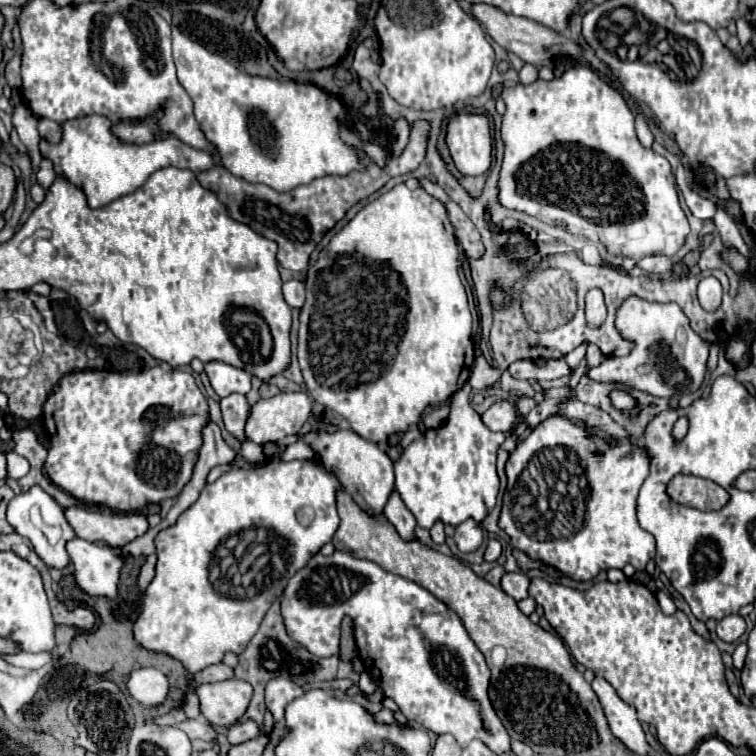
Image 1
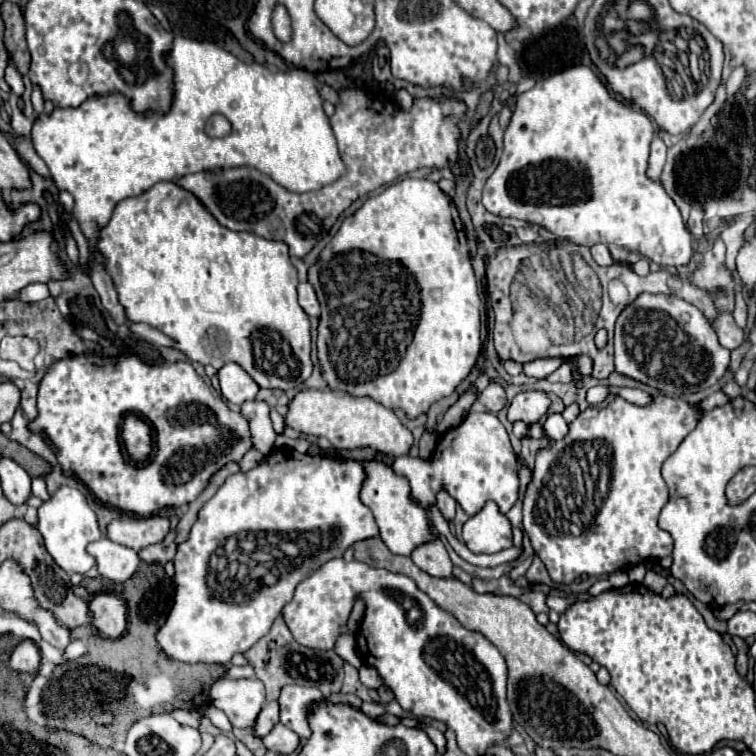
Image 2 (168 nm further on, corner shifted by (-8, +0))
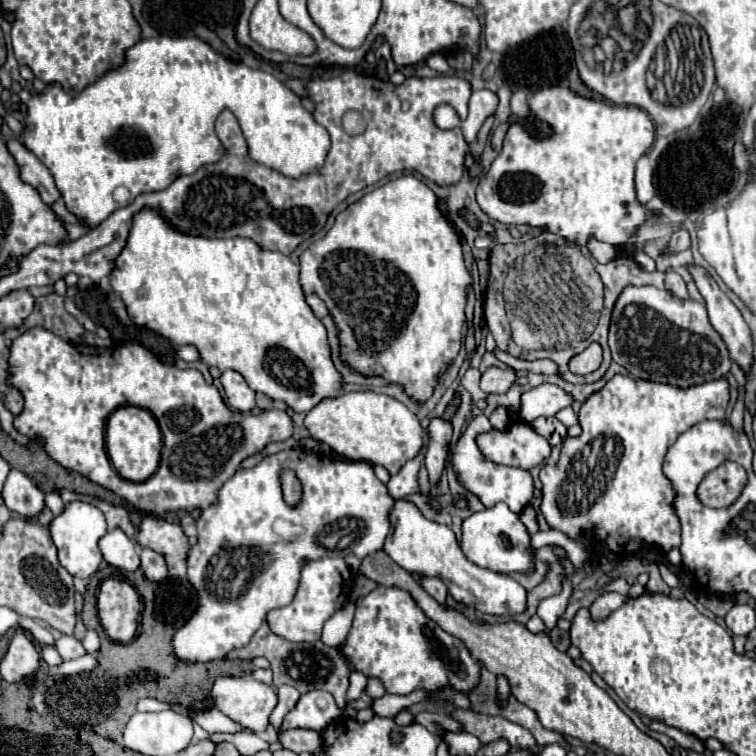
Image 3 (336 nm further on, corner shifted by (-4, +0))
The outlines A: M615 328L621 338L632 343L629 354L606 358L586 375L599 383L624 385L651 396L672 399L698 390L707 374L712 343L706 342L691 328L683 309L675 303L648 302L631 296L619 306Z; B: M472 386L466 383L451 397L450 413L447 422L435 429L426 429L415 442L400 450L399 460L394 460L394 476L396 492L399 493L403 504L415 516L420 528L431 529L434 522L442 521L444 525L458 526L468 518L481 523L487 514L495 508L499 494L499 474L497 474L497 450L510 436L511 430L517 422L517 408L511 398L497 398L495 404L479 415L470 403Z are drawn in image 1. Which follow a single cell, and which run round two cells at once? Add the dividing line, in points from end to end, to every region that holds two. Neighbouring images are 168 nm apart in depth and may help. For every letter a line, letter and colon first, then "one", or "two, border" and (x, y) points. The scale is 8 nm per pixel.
A: one
B: two, border (481, 415), (480, 418), (491, 430), (507, 431)

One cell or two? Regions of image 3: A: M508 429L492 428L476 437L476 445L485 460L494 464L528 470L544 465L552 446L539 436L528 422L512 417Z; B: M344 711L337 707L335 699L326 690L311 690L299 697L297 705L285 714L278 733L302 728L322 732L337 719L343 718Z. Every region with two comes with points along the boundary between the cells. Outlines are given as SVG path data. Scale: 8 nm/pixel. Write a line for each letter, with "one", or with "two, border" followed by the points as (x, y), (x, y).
A: one
B: one

